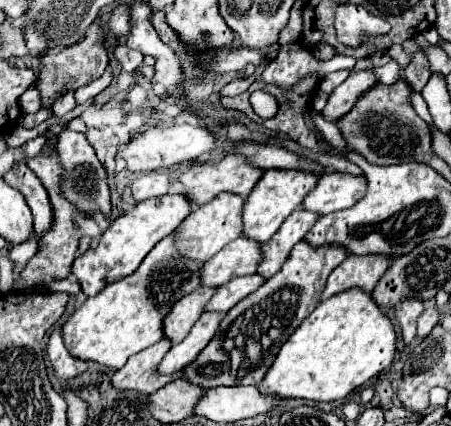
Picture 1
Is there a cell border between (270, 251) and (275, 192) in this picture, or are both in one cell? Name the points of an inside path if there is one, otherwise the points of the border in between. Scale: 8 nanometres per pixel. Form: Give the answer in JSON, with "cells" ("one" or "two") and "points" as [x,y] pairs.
{"cells":"two","points":[[260,245],[268,242],[275,235],[275,232],[285,221],[285,218],[289,217],[289,214],[301,209]]}

